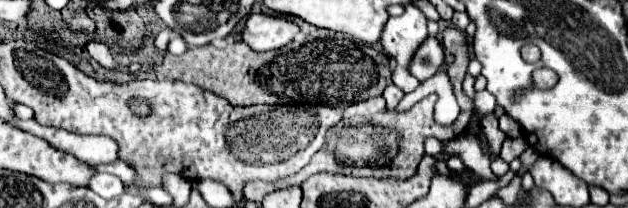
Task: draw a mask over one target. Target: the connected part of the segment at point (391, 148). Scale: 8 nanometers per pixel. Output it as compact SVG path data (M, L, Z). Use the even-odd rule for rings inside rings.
M448 25L442 31L442 45L446 49L456 49L456 61L448 67L448 77L452 81L452 91L456 95L456 101L460 105L460 115L452 125L440 125L434 121L434 107L432 101L438 99L438 95L428 95L422 101L418 101L410 111L394 115L392 111L384 111L374 115L370 121L362 125L352 125L350 129L350 143L348 143L348 127L342 127L342 121L330 129L326 135L324 147L312 157L310 167L306 167L302 173L286 179L286 185L300 185L304 179L308 179L314 173L320 171L334 171L334 173L346 173L346 175L366 175L366 177L394 177L406 180L412 177L424 155L424 137L436 137L436 139L454 139L458 133L462 133L472 117L472 99L464 93L462 81L466 75L466 67L470 61L470 49L468 49L468 39L464 31L456 29L454 25ZM346 129L346 131L342 131Z

